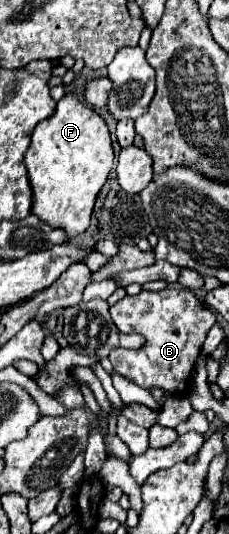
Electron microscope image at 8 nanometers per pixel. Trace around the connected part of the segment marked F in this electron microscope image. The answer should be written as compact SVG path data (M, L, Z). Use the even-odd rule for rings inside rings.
M68 93L58 101L54 115L40 121L32 131L32 143L24 155L34 191L32 213L50 227L62 227L68 237L88 229L98 191L112 169L112 139L108 123L78 95Z

